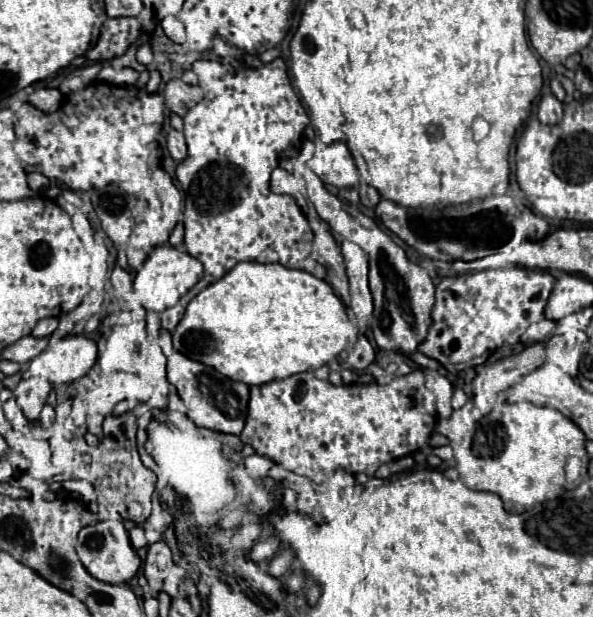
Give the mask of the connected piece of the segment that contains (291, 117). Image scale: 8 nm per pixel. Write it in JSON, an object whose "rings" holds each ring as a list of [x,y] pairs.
{"rings":[[[275,59],[275,61],[271,61],[271,63],[261,65],[259,69],[251,69],[251,67],[235,69],[233,65],[227,65],[227,63],[221,63],[221,61],[195,61],[195,63],[193,63],[193,71],[195,71],[197,77],[199,77],[199,87],[201,87],[201,91],[205,93],[205,99],[199,101],[199,103],[183,117],[183,123],[185,123],[183,133],[185,133],[185,139],[187,139],[187,145],[189,145],[189,155],[185,157],[183,163],[177,165],[175,171],[167,171],[167,173],[173,177],[173,183],[175,183],[175,187],[179,189],[181,208],[183,207],[183,201],[185,199],[185,207],[181,209],[181,215],[183,214],[183,219],[185,219],[185,221],[183,221],[183,225],[185,225],[185,249],[187,249],[189,255],[193,255],[195,259],[199,259],[199,261],[205,265],[205,277],[203,277],[189,293],[185,293],[185,295],[179,299],[177,305],[173,305],[173,307],[169,307],[169,309],[165,309],[165,311],[161,313],[161,325],[163,325],[167,331],[173,331],[173,329],[177,327],[179,319],[183,317],[185,305],[187,305],[201,289],[205,289],[207,285],[211,285],[213,281],[217,281],[219,277],[223,277],[231,267],[235,267],[235,265],[241,263],[241,261],[281,263],[281,265],[285,265],[285,267],[289,267],[289,269],[301,269],[301,267],[305,267],[305,269],[309,269],[313,275],[325,279],[325,269],[323,269],[319,263],[311,261],[311,229],[309,229],[307,217],[303,215],[303,211],[299,209],[299,205],[295,203],[293,197],[289,197],[289,195],[279,195],[279,193],[273,193],[273,191],[271,191],[271,171],[279,165],[279,159],[281,159],[283,151],[289,151],[289,149],[293,147],[293,143],[295,143],[295,133],[297,133],[297,139],[299,139],[299,137],[301,137],[301,131],[309,125],[309,115],[307,115],[305,107],[301,105],[299,97],[295,95],[295,91],[291,89],[291,79],[289,79],[289,73],[287,73],[287,63],[285,63],[283,59]]]}

